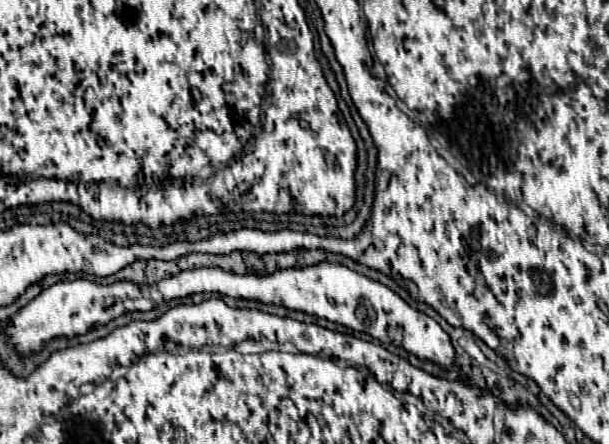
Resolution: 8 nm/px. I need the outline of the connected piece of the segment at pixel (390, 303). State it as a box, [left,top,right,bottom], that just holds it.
[159,261,455,367]

